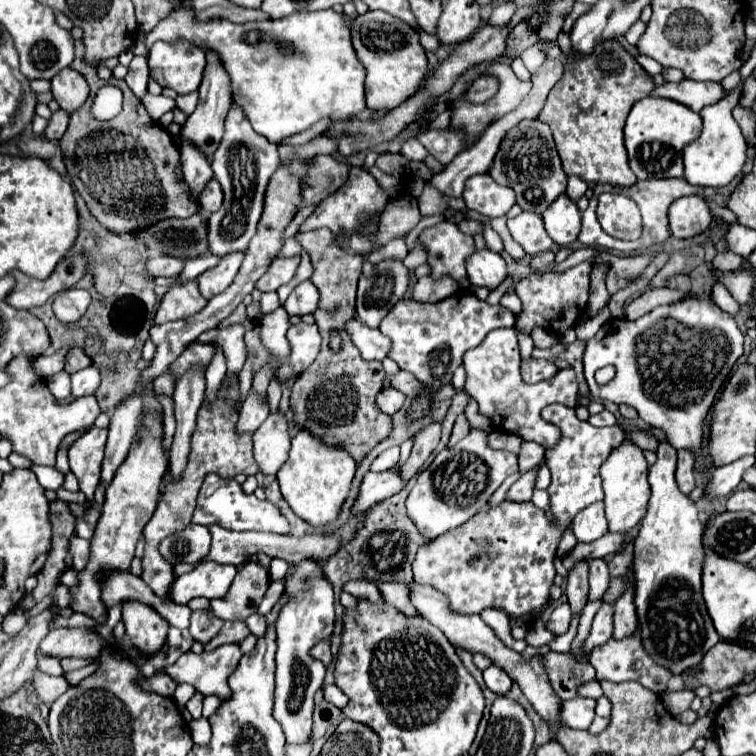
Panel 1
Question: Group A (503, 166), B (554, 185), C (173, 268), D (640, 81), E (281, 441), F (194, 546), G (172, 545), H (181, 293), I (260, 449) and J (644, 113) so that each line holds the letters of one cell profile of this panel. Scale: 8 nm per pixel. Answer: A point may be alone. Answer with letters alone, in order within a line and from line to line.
A B
C
D
E I
F G
H
J

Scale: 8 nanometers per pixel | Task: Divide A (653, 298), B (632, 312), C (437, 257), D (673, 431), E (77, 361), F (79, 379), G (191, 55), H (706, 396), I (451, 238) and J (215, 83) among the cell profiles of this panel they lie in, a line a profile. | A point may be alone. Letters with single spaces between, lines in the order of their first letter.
A B
C I
D H
E
F
G
J

